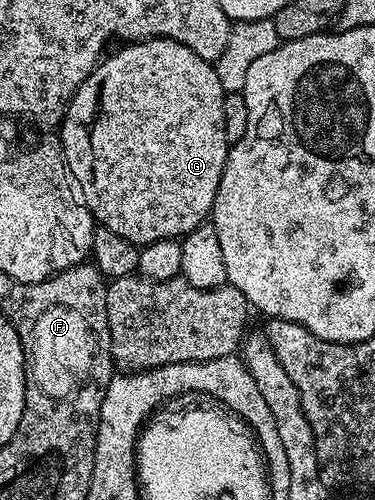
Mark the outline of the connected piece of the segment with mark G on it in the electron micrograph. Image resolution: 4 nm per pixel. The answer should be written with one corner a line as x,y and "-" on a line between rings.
153,37
150,41
125,44
113,57
108,55
101,60
96,70
80,84
78,91
70,99
68,108
64,110
64,119
58,126
64,158
74,179
78,179
78,187
82,187
82,195
97,226
114,231
114,235
122,235
122,239
130,239
130,243
143,247
162,239
171,241
182,239
187,233
194,231
194,227
209,220
214,207
214,195
218,195
218,183
222,179
222,171
226,167
230,148
222,119
224,94
213,62
202,60
198,55
194,55
194,51
190,51
190,47
165,37

